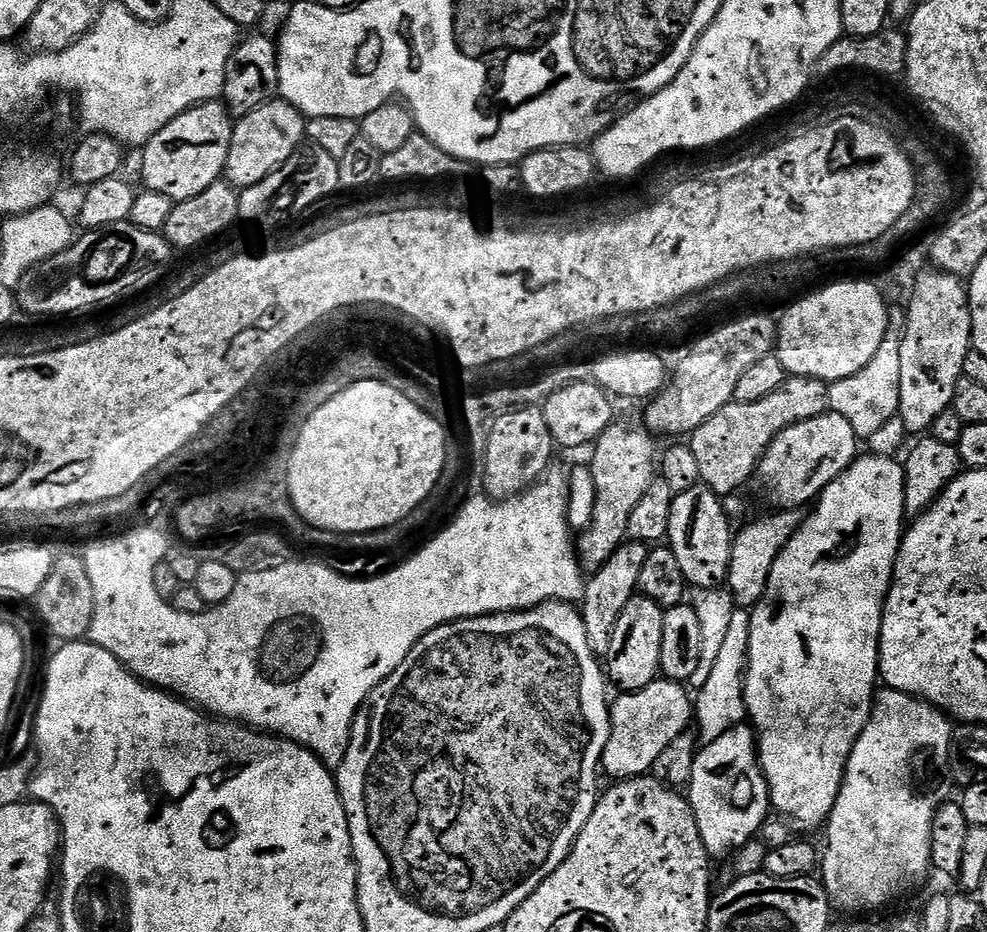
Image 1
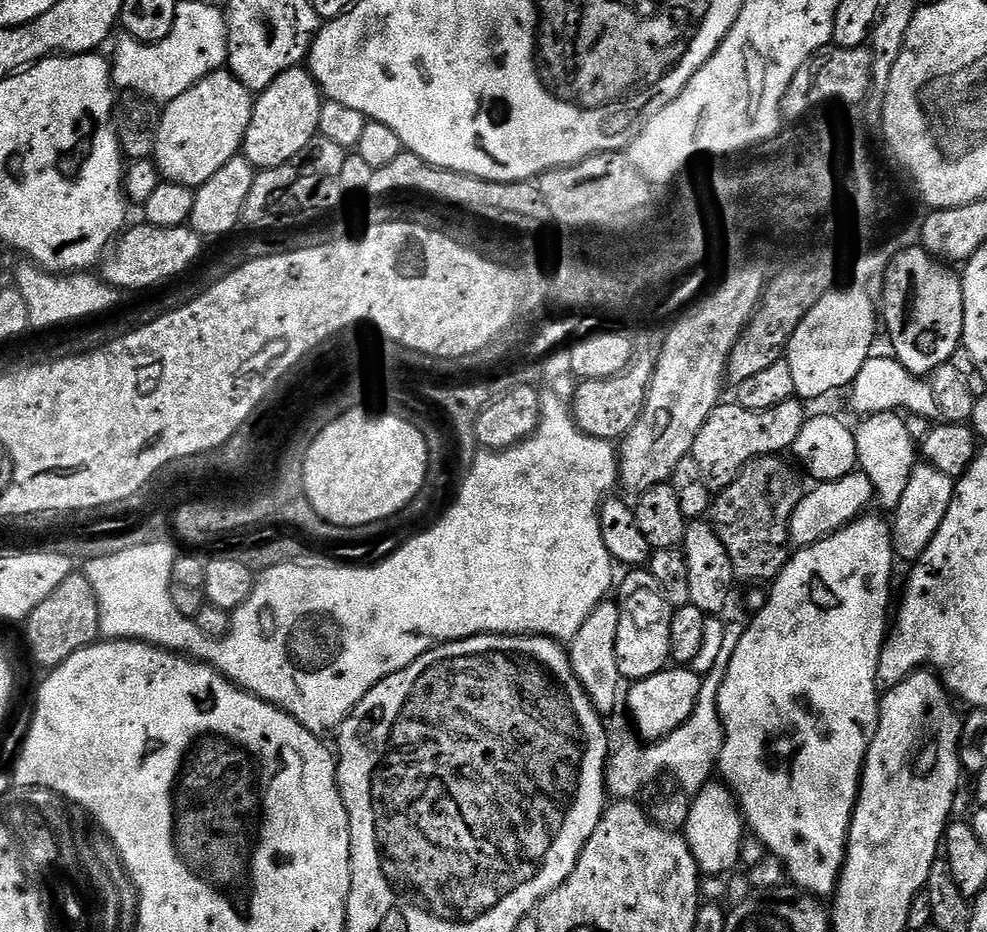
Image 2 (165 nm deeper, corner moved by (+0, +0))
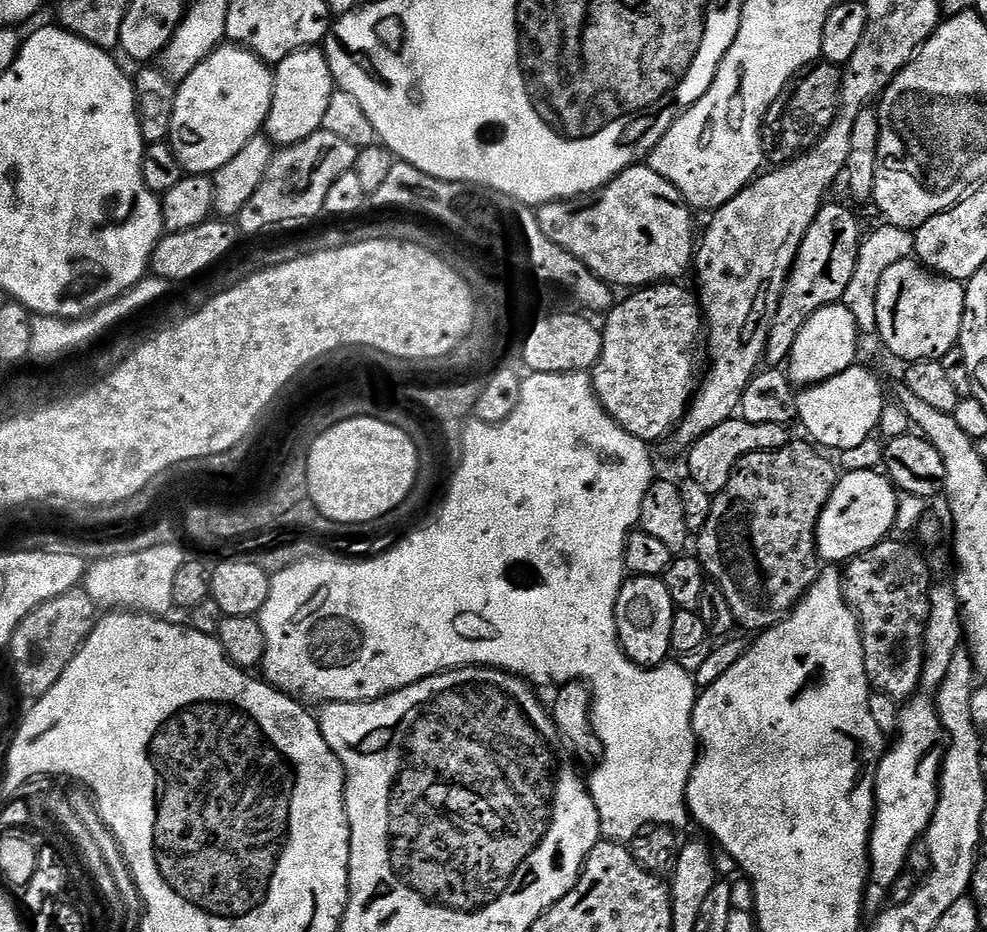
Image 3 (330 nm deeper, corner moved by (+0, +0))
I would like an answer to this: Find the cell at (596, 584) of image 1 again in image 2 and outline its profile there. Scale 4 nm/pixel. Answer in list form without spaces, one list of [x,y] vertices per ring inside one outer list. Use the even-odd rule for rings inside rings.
[[[605,598],[582,622],[582,630],[574,634],[574,638],[567,645],[570,666],[576,675],[578,688],[585,691],[593,707],[601,714],[612,712],[616,703],[621,703],[622,677],[618,670],[618,618],[620,617],[620,605],[615,599]]]

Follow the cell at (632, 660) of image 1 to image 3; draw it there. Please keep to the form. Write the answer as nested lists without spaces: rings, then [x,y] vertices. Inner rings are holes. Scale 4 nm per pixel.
[[[632,576],[620,587],[616,603],[616,629],[620,648],[638,666],[656,668],[669,659],[670,626],[674,622],[677,606],[670,598],[663,579],[658,576]]]

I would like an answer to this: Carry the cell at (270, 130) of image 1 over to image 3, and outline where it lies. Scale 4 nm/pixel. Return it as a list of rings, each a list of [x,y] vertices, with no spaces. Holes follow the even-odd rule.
[[[323,47],[294,50],[290,58],[275,65],[272,78],[272,101],[266,125],[266,135],[273,145],[297,144],[324,127],[326,109],[334,91],[330,62]]]

